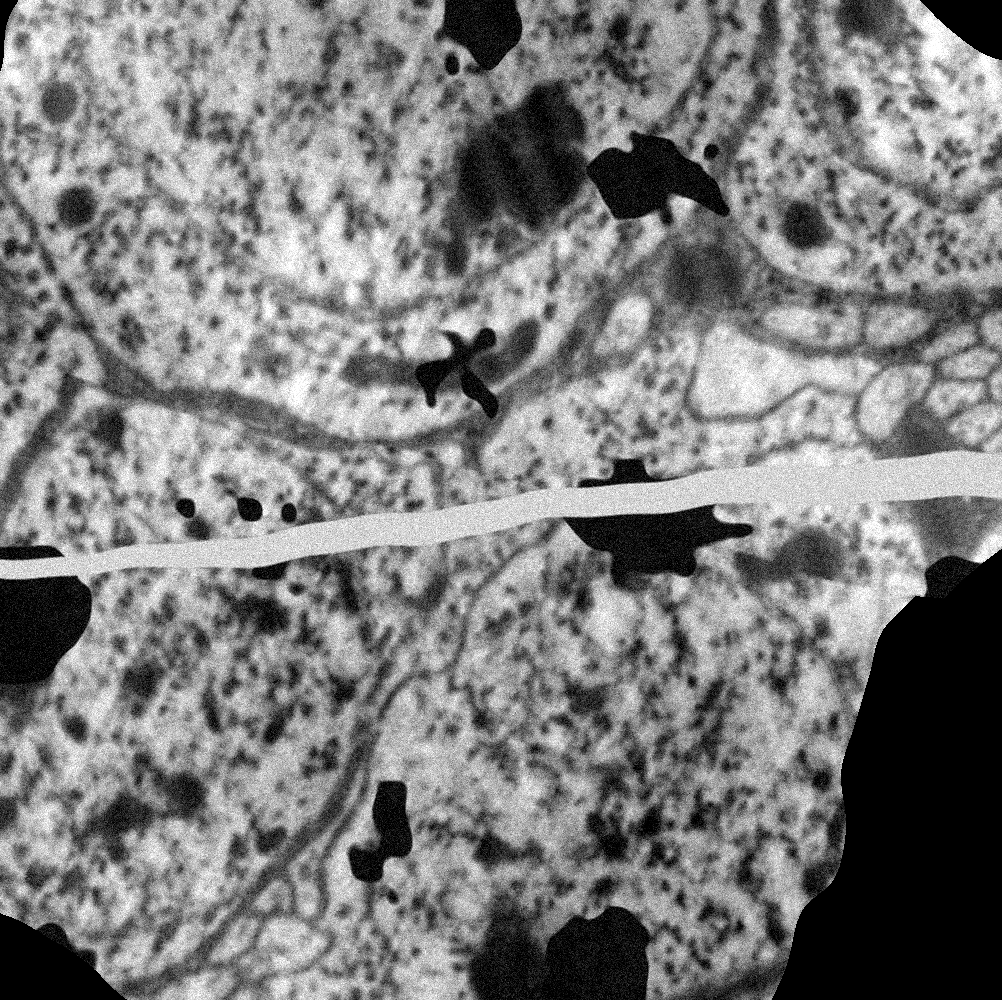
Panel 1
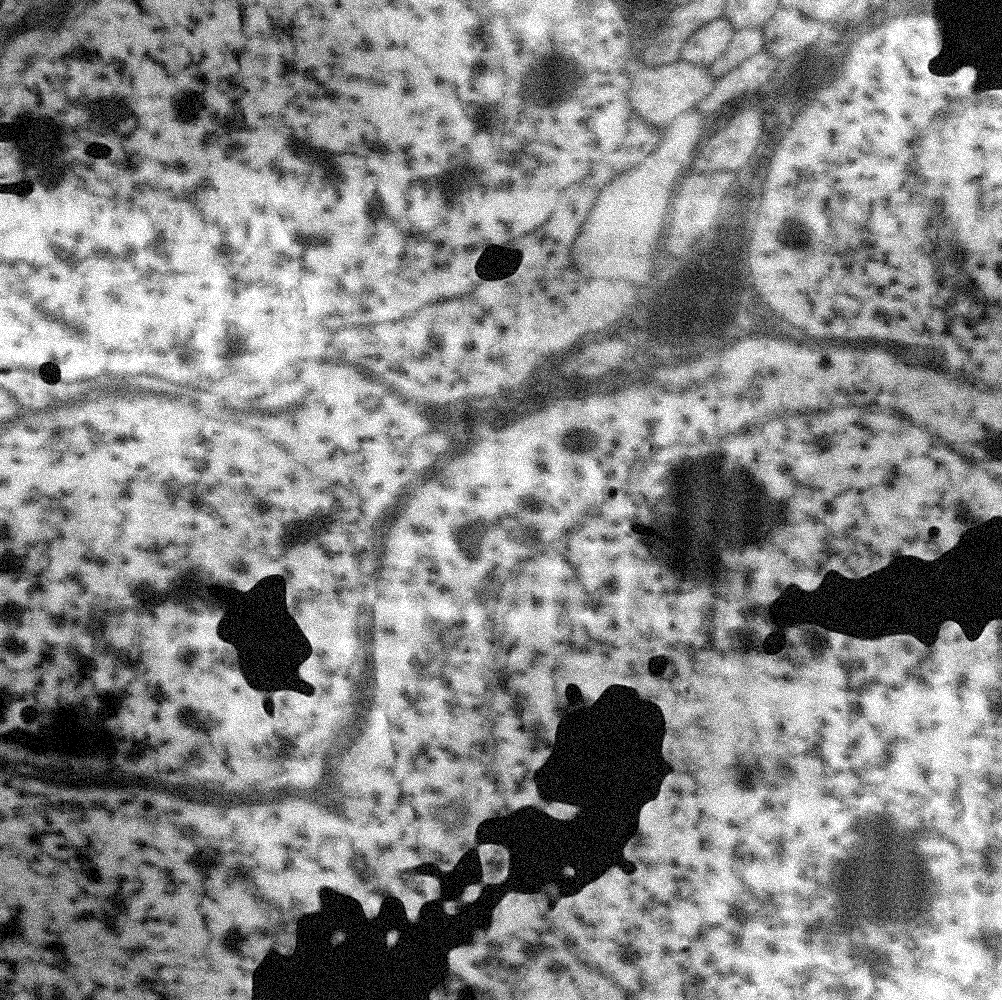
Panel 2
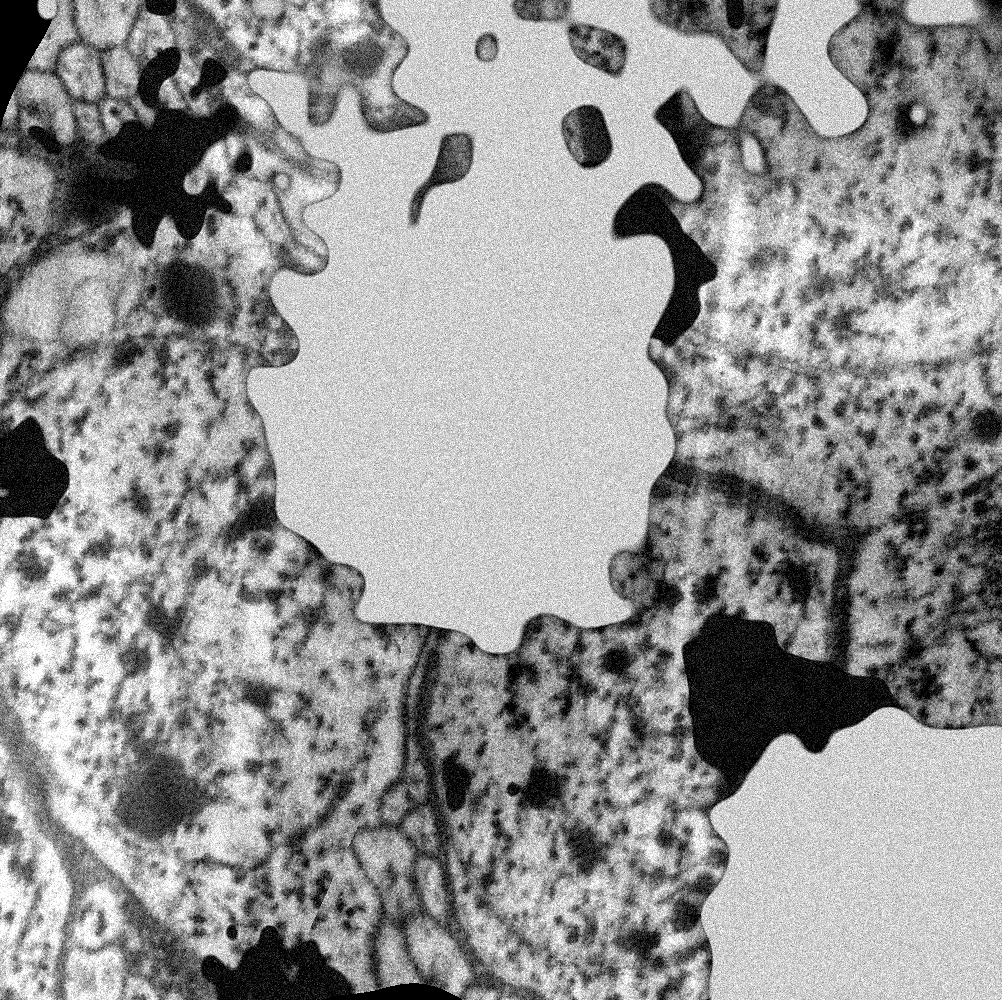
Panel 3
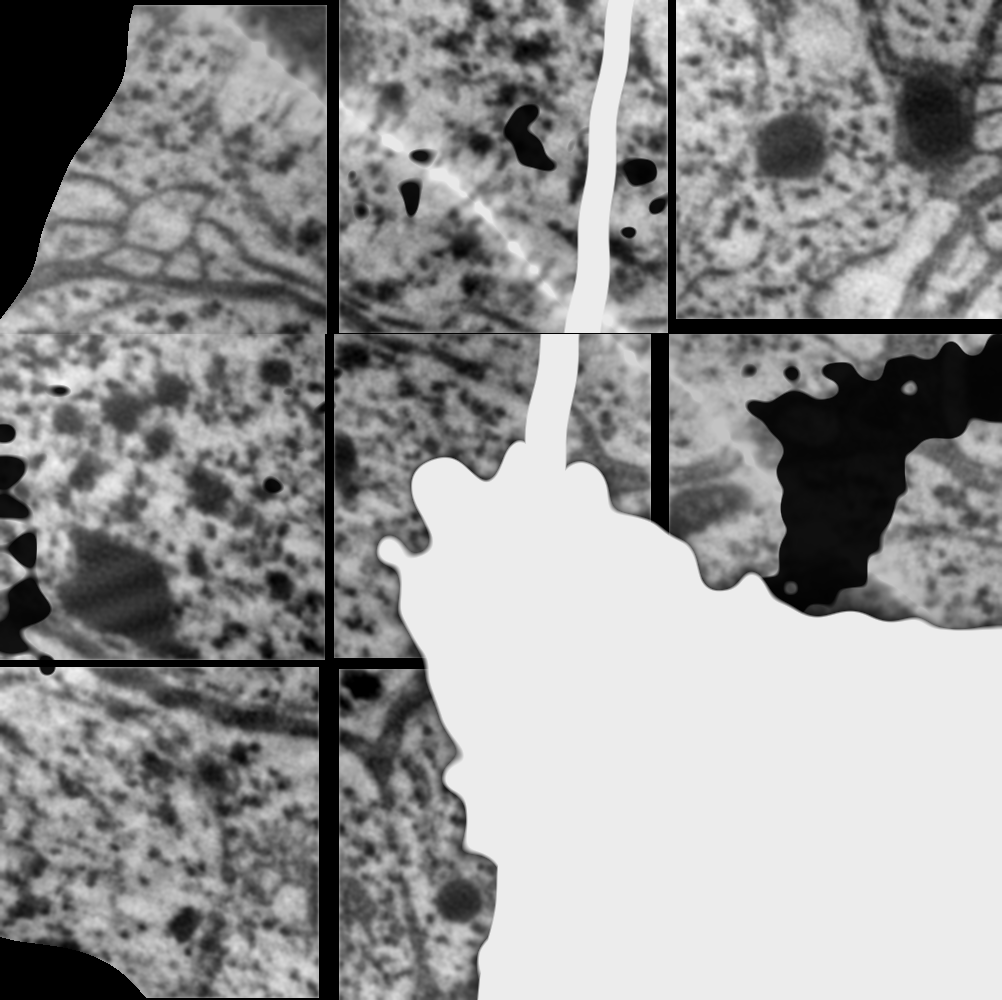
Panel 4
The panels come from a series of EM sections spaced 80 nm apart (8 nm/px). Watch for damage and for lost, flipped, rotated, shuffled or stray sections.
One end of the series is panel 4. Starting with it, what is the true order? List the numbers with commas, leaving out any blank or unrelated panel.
4, 1, 3, 2

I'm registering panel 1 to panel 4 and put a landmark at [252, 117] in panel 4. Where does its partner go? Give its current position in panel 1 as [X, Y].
[426, 958]

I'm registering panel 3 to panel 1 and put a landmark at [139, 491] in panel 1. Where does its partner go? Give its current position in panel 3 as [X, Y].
[735, 601]

